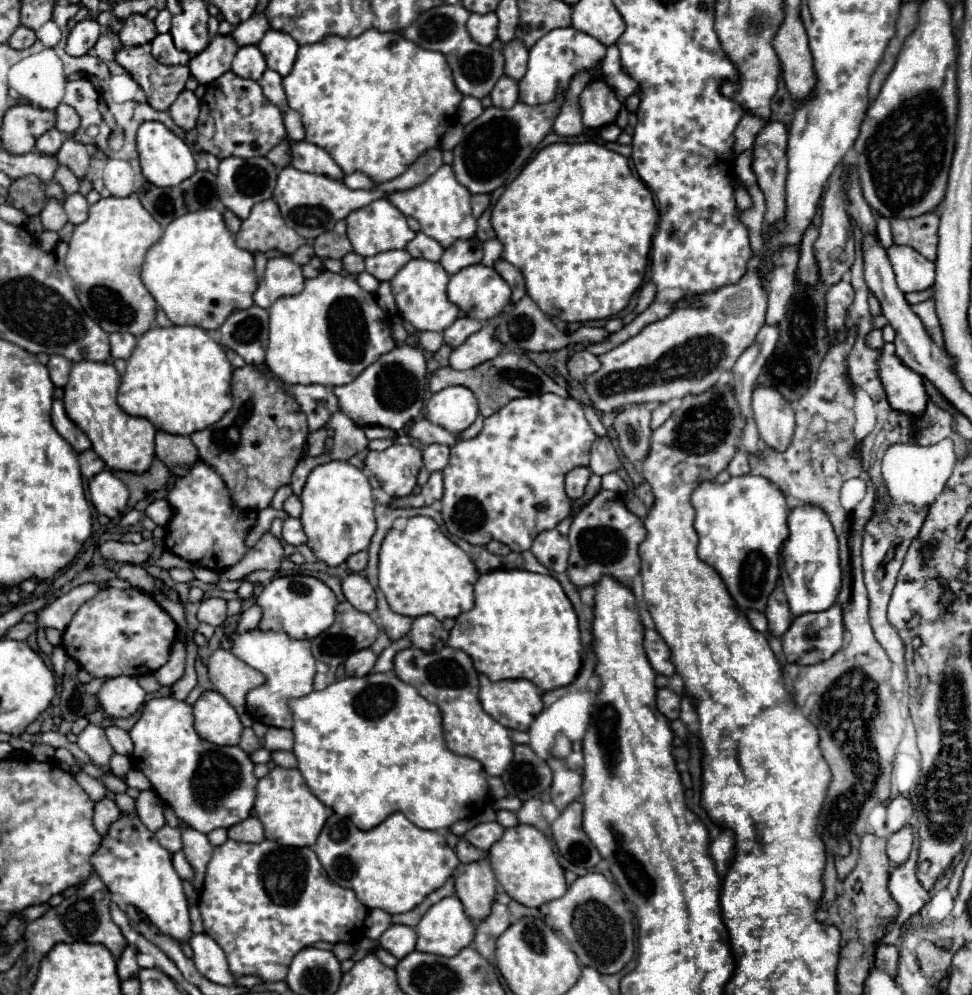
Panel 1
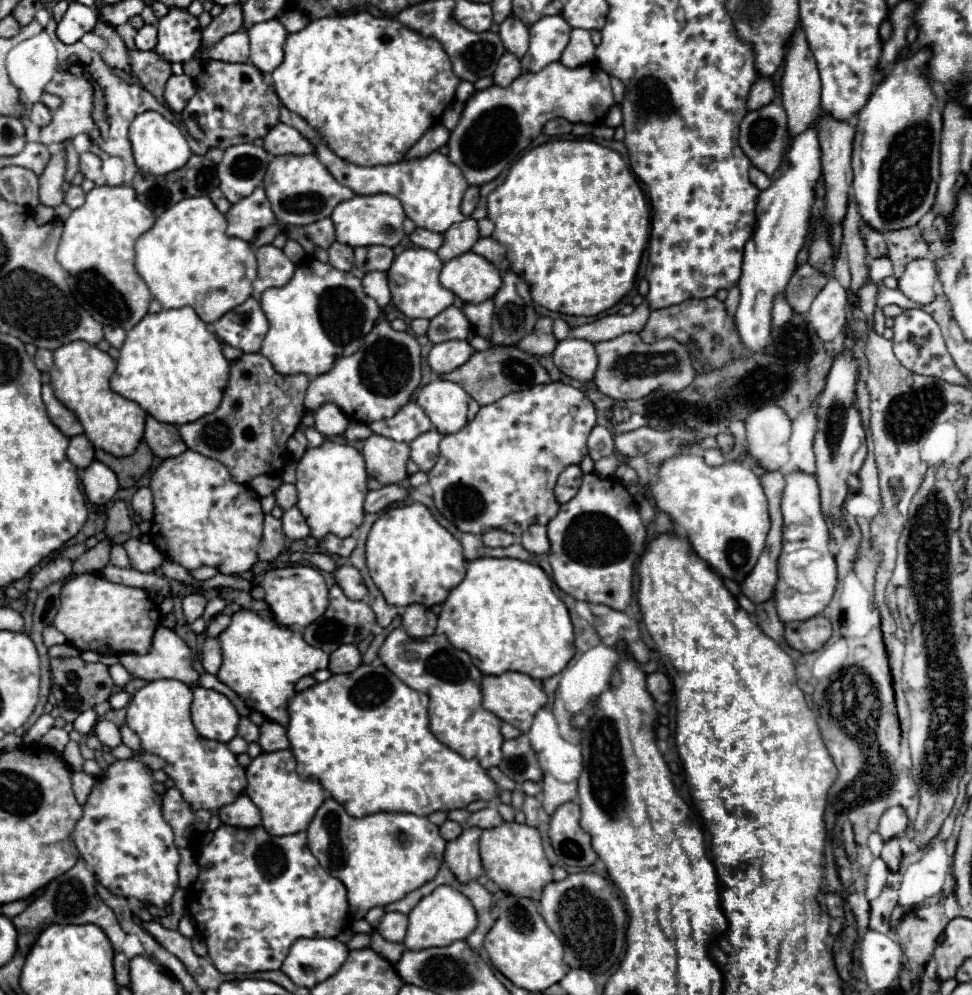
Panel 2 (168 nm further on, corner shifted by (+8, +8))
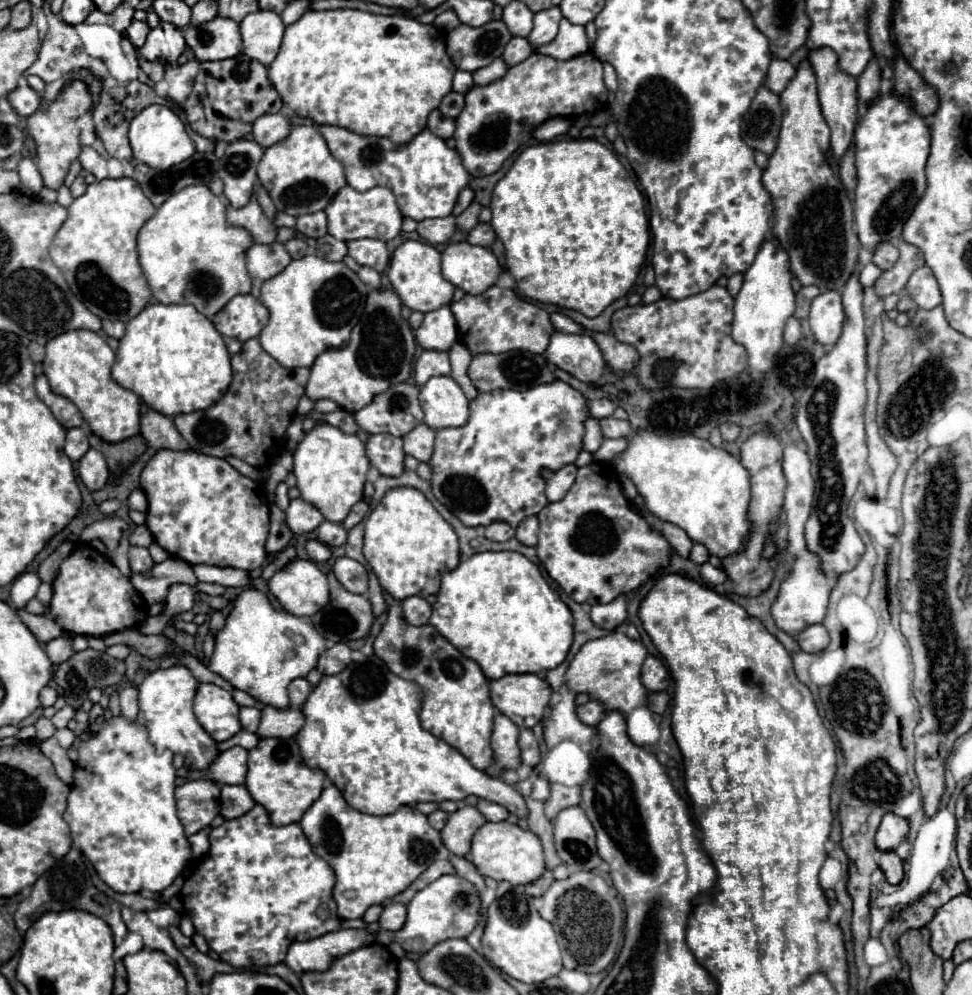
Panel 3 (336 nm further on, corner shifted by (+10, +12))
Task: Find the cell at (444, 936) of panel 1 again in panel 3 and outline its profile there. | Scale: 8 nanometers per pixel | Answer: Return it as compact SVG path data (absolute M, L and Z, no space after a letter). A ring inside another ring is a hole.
M447 874L437 878L435 882L431 882L413 896L413 900L407 904L407 922L403 924L401 930L389 932L379 929L375 941L384 946L388 946L391 942L399 942L407 952L425 954L443 940L467 938L477 924L479 908L481 902L475 886L457 874Z

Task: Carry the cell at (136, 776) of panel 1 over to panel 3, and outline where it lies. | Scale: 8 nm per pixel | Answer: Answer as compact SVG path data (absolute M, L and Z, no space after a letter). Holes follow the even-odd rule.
M241 746L229 748L227 752L221 752L207 768L189 772L187 781L207 778L221 786L225 784L243 784L247 772L247 750Z

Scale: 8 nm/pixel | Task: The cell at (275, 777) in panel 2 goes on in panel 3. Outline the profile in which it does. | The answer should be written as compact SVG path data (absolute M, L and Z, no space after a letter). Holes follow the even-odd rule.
M261 738L259 744L249 750L247 768L245 786L249 788L253 800L269 812L273 824L277 826L299 822L309 804L313 804L313 800L321 794L327 778L323 770L305 766L295 738Z

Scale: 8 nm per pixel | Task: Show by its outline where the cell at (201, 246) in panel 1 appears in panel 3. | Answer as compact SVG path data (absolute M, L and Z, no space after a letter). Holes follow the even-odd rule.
M205 184L185 186L161 204L151 220L139 230L137 250L143 274L157 302L191 304L203 316L215 316L233 296L251 291L245 268L245 252L253 236L227 224L227 204Z

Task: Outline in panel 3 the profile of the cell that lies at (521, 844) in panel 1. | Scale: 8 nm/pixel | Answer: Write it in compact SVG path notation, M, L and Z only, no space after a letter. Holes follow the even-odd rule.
M485 822L471 840L471 862L477 866L481 876L489 876L493 880L507 880L511 884L529 884L543 876L545 872L545 860L543 860L543 848L539 838L509 822Z

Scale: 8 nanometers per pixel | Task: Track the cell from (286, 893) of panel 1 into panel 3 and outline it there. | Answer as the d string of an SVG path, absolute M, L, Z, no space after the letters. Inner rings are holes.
M255 804L245 816L225 820L219 828L211 830L211 850L201 866L185 880L181 898L185 914L193 920L197 934L207 936L207 944L221 960L235 968L271 966L285 960L285 952L293 942L319 938L327 932L339 930L341 922L333 904L335 874L331 866L319 858L299 824L273 826L265 808ZM319 906L329 908L329 918L319 918Z

